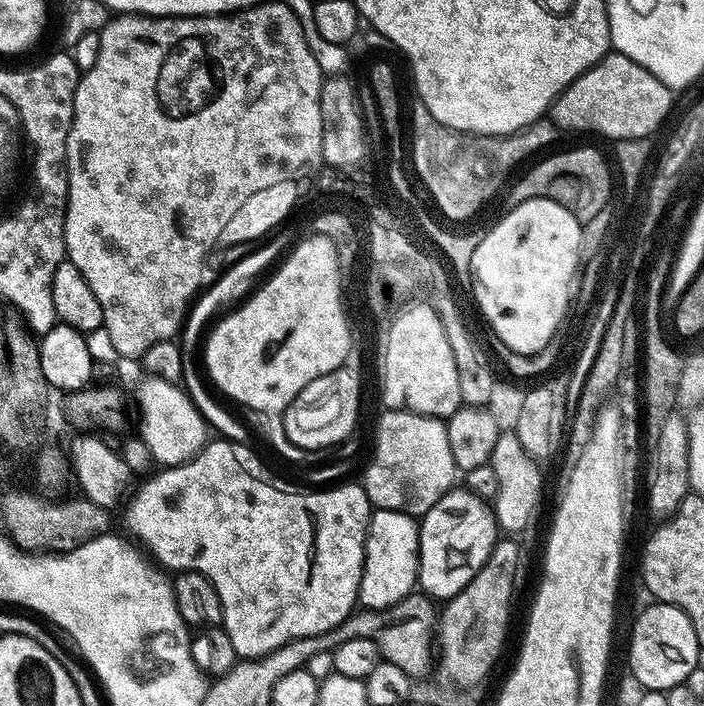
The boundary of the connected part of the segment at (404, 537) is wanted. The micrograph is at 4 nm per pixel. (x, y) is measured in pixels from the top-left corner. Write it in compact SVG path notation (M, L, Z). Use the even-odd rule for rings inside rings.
M377 508L368 523L368 537L364 543L364 569L360 583L358 604L364 610L389 610L399 600L404 600L417 587L420 575L420 526L415 516L407 516L398 510Z

